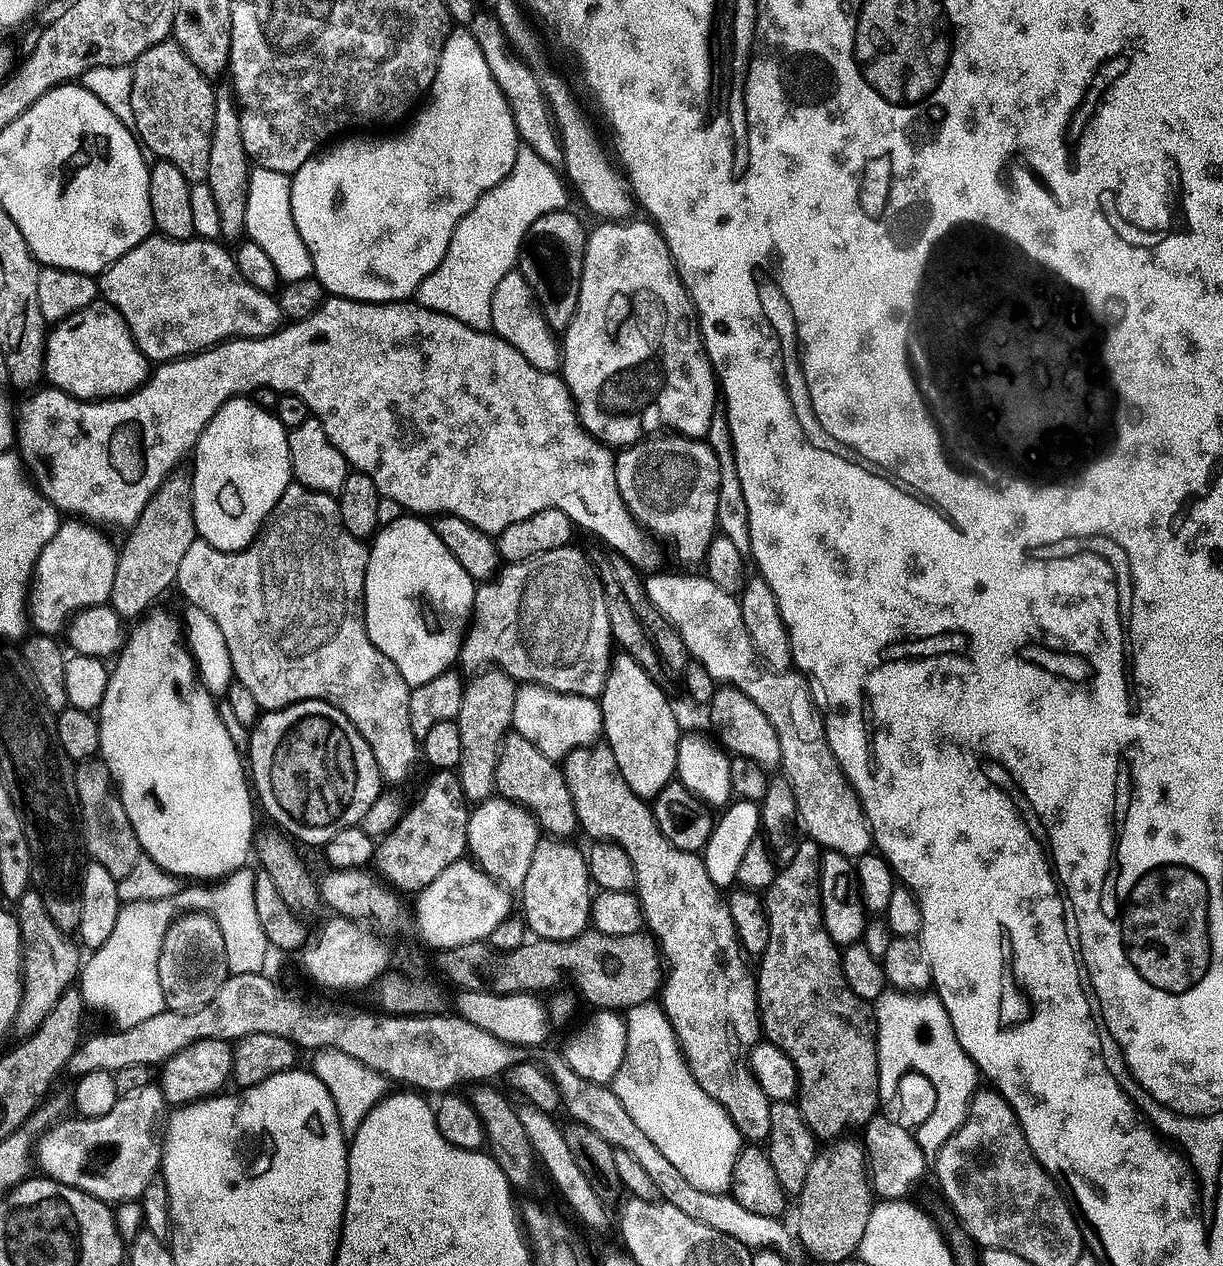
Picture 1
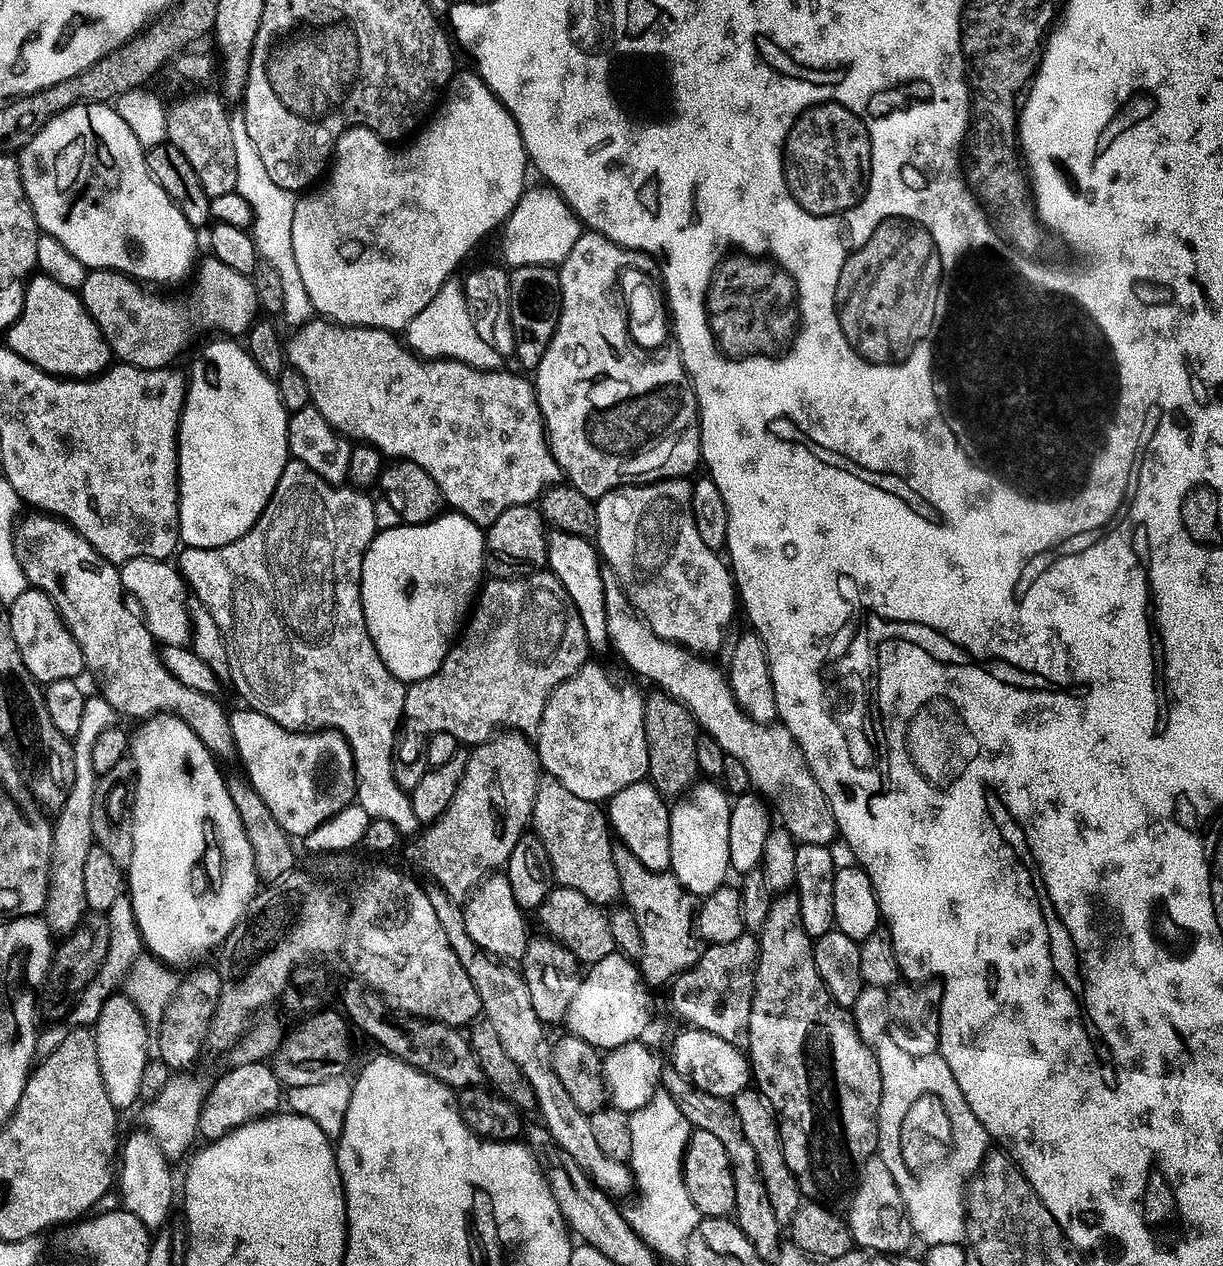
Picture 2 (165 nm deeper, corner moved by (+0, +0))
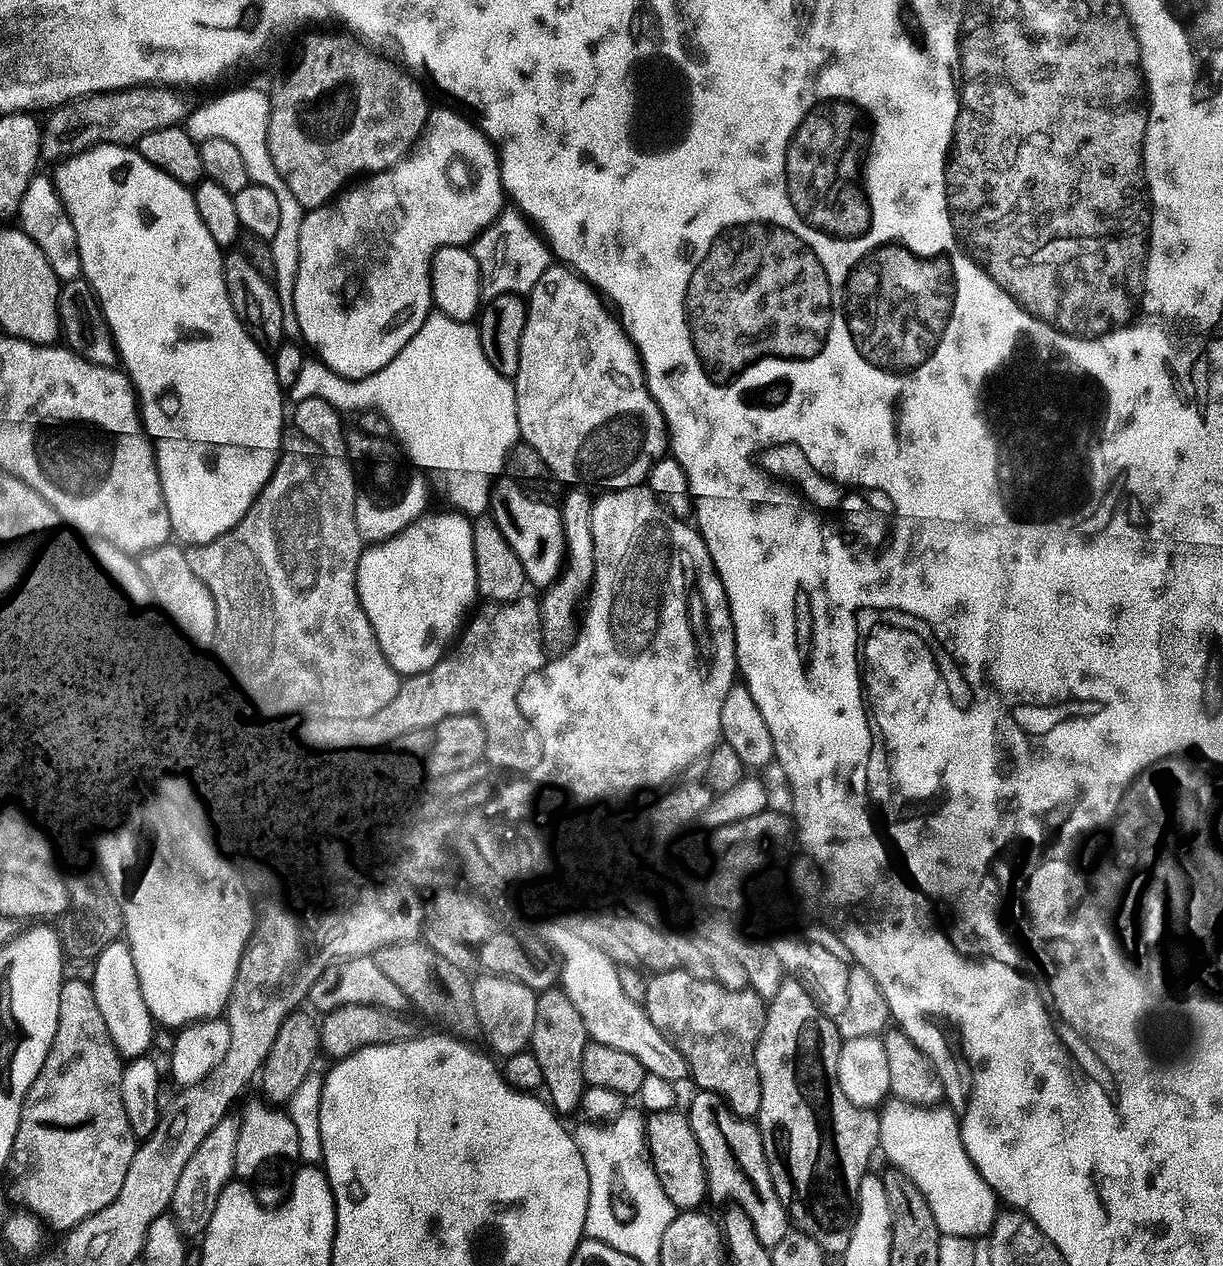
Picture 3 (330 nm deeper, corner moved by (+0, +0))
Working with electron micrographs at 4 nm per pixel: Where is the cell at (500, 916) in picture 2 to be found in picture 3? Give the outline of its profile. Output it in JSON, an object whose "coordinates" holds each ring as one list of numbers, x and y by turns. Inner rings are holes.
{"coordinates":[[480,974,473,979,473,994,483,1039,501,1059,507,1060,531,1047,539,1008,539,995,532,988,503,976]]}

